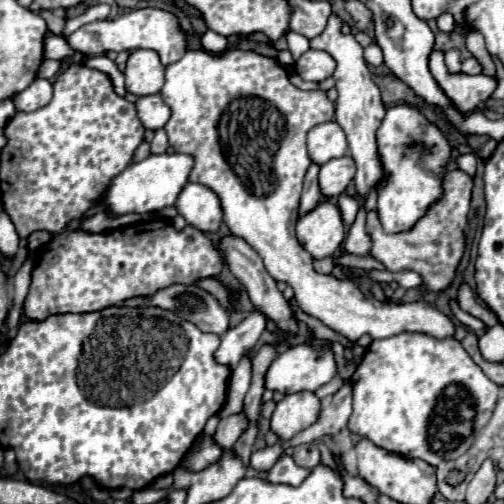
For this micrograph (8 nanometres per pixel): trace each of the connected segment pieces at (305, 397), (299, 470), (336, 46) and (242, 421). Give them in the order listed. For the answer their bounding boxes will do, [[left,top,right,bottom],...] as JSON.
[[270,392,320,442],[268,456,310,486],[310,14,386,198],[212,412,246,450]]

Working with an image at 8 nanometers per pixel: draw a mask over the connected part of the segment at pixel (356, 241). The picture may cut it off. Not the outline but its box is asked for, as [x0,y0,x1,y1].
[344,206,372,256]

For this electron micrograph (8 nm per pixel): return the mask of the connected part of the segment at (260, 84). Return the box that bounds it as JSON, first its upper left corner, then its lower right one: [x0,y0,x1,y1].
[162,50,454,342]

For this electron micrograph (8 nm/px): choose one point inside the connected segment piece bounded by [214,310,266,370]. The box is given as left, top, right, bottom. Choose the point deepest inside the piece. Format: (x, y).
(238, 341)

